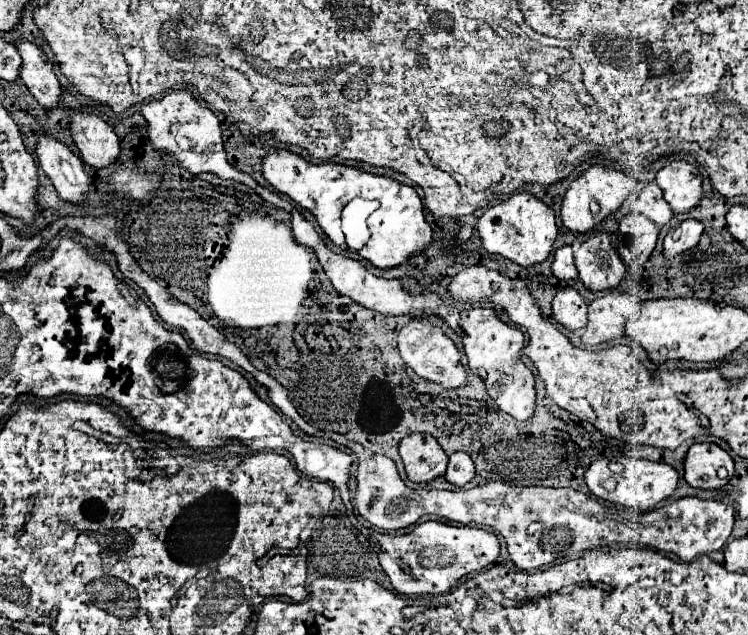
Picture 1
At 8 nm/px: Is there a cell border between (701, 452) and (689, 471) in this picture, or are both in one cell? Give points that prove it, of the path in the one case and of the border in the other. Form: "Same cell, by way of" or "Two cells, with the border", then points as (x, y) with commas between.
Same cell, by way of (693, 462)

